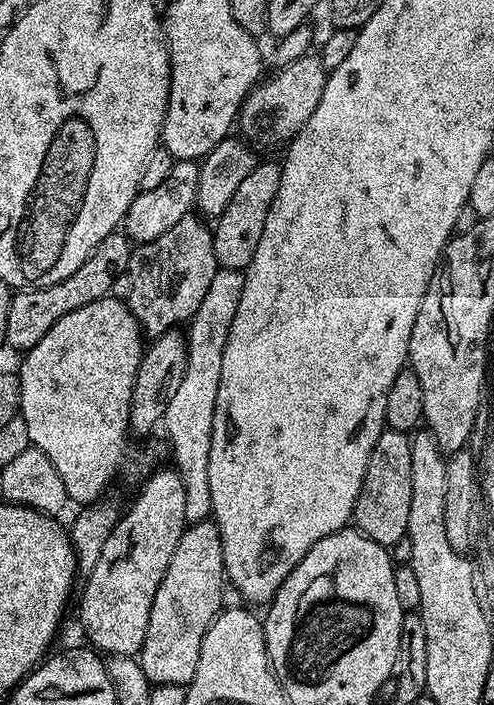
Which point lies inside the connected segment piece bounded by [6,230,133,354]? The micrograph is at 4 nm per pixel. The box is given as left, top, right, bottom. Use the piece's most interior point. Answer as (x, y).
(32, 311)

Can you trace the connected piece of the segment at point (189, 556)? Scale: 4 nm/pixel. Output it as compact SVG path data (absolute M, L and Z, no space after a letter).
M211 519L203 520L197 524L188 524L182 538L178 538L178 547L174 549L174 558L170 558L170 566L166 566L166 574L158 586L158 594L154 594L154 606L150 606L150 626L146 626L146 642L142 642L142 650L138 657L149 684L153 686L157 684L182 684L186 686L191 682L198 670L198 654L202 650L202 638L208 627L214 622L216 615L224 608L225 587L226 573L224 571L224 559L222 558L222 538L218 526Z

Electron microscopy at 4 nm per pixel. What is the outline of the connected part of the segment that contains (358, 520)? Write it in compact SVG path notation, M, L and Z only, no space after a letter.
M386 430L374 442L374 450L370 450L370 458L366 466L366 474L362 478L362 490L358 490L356 505L352 511L355 527L364 536L374 542L391 546L408 534L408 519L410 518L410 450L412 442L407 432L393 432Z

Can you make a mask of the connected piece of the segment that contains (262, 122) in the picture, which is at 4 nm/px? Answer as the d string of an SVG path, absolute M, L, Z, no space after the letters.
M316 54L298 58L276 71L280 72L274 73L268 81L265 79L257 83L240 105L239 135L257 149L272 148L275 144L284 146L291 142L300 133L302 126L306 126L310 114L318 110L318 101L328 81L328 73L324 71L319 55Z

